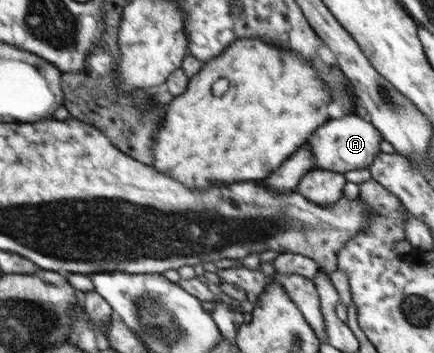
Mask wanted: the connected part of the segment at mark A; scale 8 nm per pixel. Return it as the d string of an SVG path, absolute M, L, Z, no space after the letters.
M364 114L345 115L338 120L330 120L326 122L326 126L322 126L322 130L318 130L318 134L313 136L316 138L310 138L306 147L310 147L314 153L314 168L339 173L369 167L380 152L380 140L382 140L380 132L370 124Z

